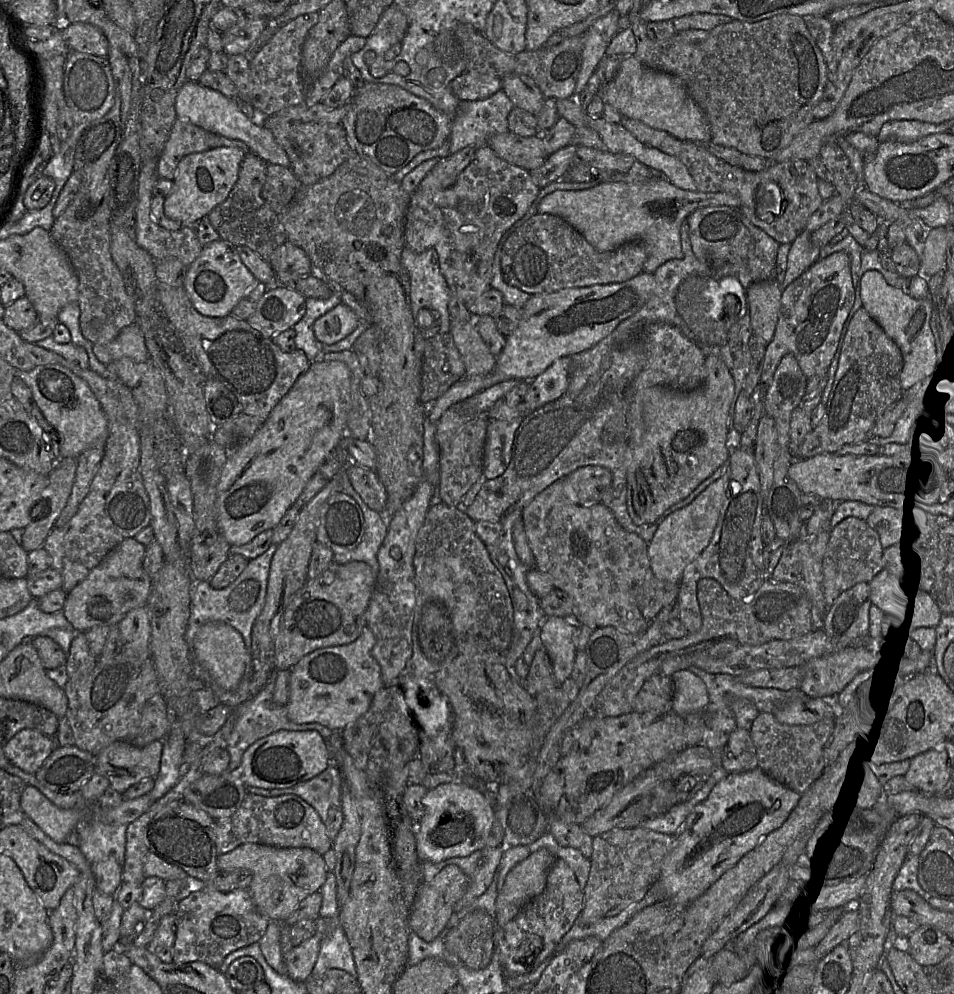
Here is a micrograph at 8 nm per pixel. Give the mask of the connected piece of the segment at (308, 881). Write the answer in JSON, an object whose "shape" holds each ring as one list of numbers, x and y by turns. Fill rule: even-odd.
{"shape":[[244,843,217,858,220,873,249,871,252,881,247,889,256,910,267,919,282,922,291,915,308,895,318,892,324,884,328,869,323,856,305,847,274,847]]}

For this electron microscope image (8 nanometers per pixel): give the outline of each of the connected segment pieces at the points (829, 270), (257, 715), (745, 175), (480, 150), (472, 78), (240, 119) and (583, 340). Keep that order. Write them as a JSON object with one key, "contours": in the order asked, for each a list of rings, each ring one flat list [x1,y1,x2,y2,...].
{"contours":[[[834,253,825,259,817,260,783,291,780,299,778,323,772,341,766,347,760,376,760,383,767,390,773,379,775,370,786,354,792,354,796,358,807,379,815,375,828,373,829,366,837,349,843,324,848,317,855,299,850,265,851,259,847,253]],[[274,669,264,688,258,692,258,694,251,700,245,702,245,709,238,718,226,745,226,750,230,755,230,762,228,770,232,771,238,768,242,761,242,756,246,749,251,746,257,740,264,738,278,730,316,730,324,738,328,739,332,734,332,731,319,724,319,723,294,723,287,716,287,706,286,704,276,704,273,701,273,693,275,688,275,682,277,677,278,669]],[[622,117,620,124,643,144,679,159,687,167,698,191,735,195,740,200,740,211,780,245,793,243,824,201,819,194,819,179,808,162,789,160,770,163,763,171,746,171,731,166,693,142,679,140,638,120]],[[479,146,476,148,473,159,469,165,459,174,455,184,449,188,421,188,419,185,417,189,411,194,411,199,406,212,404,225,405,247,408,247,414,252,421,253,427,249,434,249,438,253,440,270,446,280,447,286,451,294,456,295,463,303,468,303,491,288,492,269,494,263,494,255,497,246,502,238,504,232,509,229,516,221,522,218,535,201,540,188,534,183,532,176,528,170,510,164,500,158,489,146]],[[465,71,450,83,453,94,459,101,487,99,502,89,502,80,489,74]],[[187,81,179,90,175,108,178,119,189,120,193,124,217,135,244,142,251,152,268,164,290,168,290,160,285,150,276,142,272,132,262,124,253,123,242,110,240,99,231,99,207,88,198,82]],[[642,271,625,282,531,295,521,308,521,320,517,328,506,337,506,344,496,359,495,368,488,374,465,376,454,383,428,408,428,419,436,424,444,412,456,403,509,379,531,381,557,359,592,348,647,303,654,284,654,274]]]}

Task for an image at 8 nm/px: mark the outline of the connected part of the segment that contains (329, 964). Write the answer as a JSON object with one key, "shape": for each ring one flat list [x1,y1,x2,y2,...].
{"shape":[[337,925,332,934,322,939,311,975,321,975,330,968,341,969,357,977,352,950,341,925]]}

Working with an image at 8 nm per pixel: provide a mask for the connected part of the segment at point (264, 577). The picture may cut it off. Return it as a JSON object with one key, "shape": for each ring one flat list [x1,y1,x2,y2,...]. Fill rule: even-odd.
{"shape":[[272,543,263,554,250,559,237,579,225,588,215,589,207,580,195,582,190,596,190,616,185,632,185,639,192,652,198,629,209,621,221,621,234,627,243,636,246,651,251,654,252,628,265,603,271,560,277,547,277,544]]}

